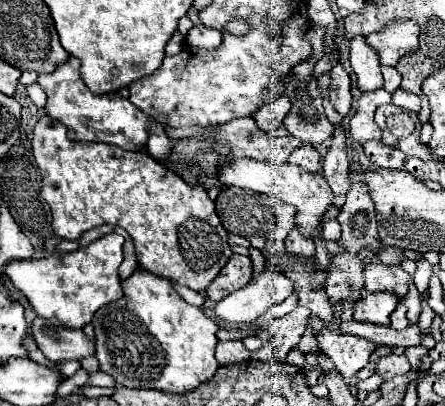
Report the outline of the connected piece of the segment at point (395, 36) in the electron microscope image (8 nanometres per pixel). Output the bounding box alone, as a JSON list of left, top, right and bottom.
[367,19,419,65]

